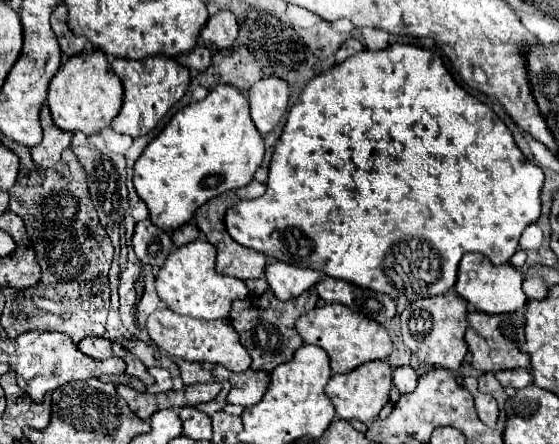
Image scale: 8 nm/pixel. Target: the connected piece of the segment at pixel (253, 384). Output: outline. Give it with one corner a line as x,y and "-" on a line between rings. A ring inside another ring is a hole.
214,366
212,370
218,378
226,378
230,382
230,394
228,404
240,404
240,406
254,406
262,400
266,388
268,388
268,374
264,370
252,370
246,372
230,372
224,366

